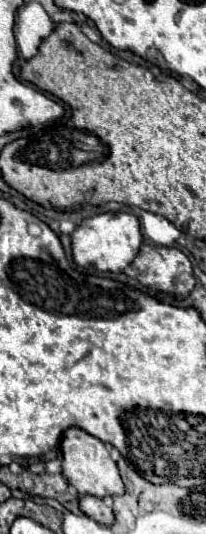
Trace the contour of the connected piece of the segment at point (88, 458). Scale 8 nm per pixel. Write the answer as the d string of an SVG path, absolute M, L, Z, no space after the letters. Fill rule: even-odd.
M81 428L65 430L61 440L61 462L63 462L63 476L81 496L91 494L91 496L103 498L103 496L123 494L123 482L121 482L117 464L109 456L109 450L99 438L87 434L85 430Z

